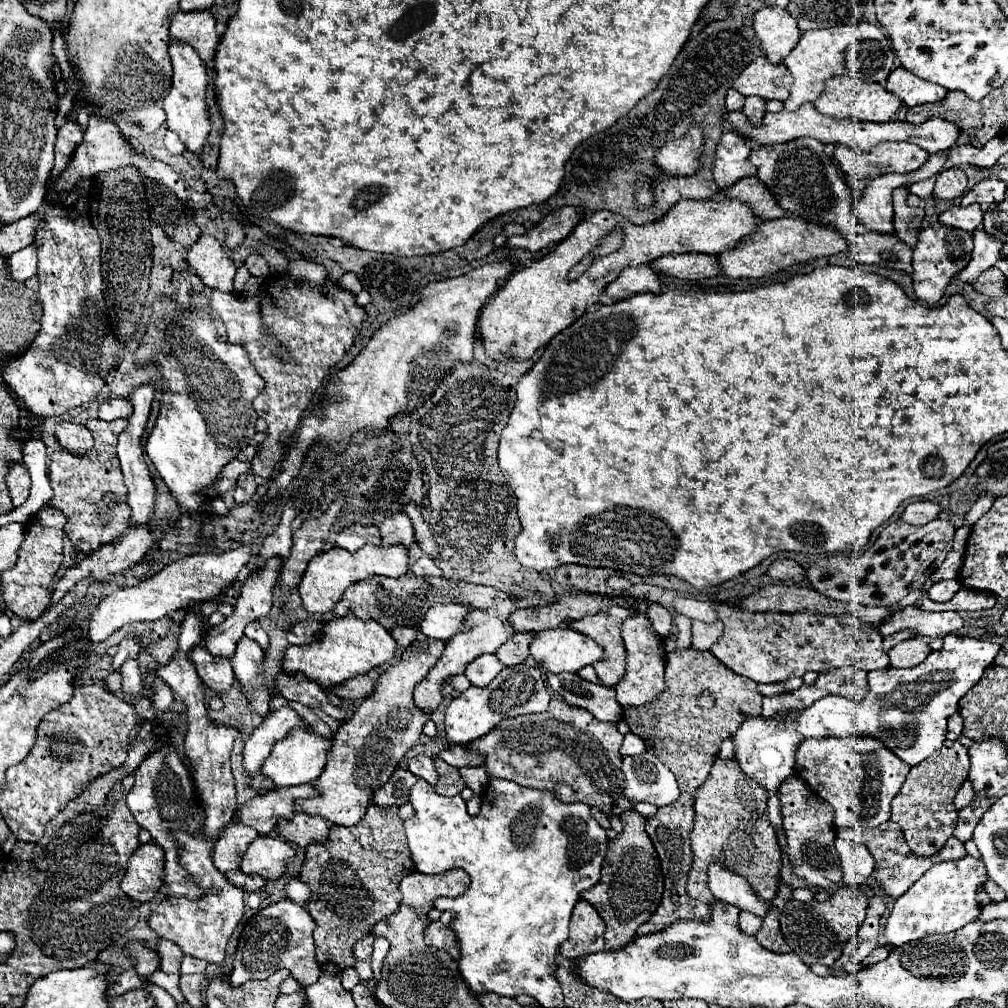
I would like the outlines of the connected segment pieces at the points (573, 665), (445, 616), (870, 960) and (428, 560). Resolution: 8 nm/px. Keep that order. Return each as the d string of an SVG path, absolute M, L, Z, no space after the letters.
M552 629L534 633L530 655L552 673L576 673L584 665L602 659L602 647L590 637L572 629Z
M436 603L430 607L420 623L420 631L426 637L448 641L452 635L462 631L462 621L468 613L468 607L456 603Z
M876 947L864 961L862 961L862 965L866 967L866 965L874 965L874 963L878 963L878 961L882 961L882 959L886 959L888 957L888 953L890 953L890 949L888 947Z
M420 557L412 567L410 571L416 575L416 577L442 577L442 571L436 567L434 559L432 557Z

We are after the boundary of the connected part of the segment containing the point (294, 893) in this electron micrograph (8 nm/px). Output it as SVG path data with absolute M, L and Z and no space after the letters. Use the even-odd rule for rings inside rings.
M292 877L288 883L286 883L286 897L300 905L300 907L306 907L306 903L310 901L310 885L302 883L298 877Z

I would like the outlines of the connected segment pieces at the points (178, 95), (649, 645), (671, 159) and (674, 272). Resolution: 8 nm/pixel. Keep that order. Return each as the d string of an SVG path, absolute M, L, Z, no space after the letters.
M170 41L170 57L172 57L172 89L164 99L164 111L166 111L166 125L170 131L174 131L180 141L184 143L186 151L190 151L196 159L200 159L206 137L210 133L210 115L208 115L208 103L206 103L206 85L208 75L202 59L188 43L174 43Z
M638 613L638 615L628 617L622 623L622 639L624 639L624 647L626 647L626 673L614 687L616 701L622 707L646 705L646 703L654 701L666 689L666 681L664 681L664 669L666 669L664 637L660 637L652 629L646 615Z
M690 127L684 139L666 143L656 153L656 165L672 175L692 175L698 169L698 159L702 153L702 129Z
M684 253L684 255L664 255L658 257L650 267L656 273L664 273L678 279L704 279L720 273L718 259L704 253Z

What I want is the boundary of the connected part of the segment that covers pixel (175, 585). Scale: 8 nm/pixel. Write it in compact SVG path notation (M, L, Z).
M242 545L228 553L202 553L202 555L188 555L184 559L172 561L156 571L152 577L138 581L132 587L116 589L114 593L102 597L90 611L88 617L88 643L100 643L108 639L116 629L130 625L134 621L156 621L182 607L190 607L192 603L202 603L220 595L226 585L230 585L242 565L250 561L252 553L250 547Z

